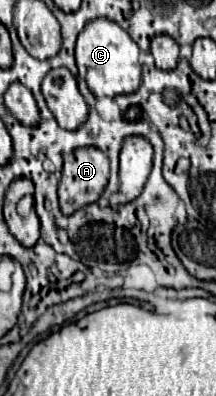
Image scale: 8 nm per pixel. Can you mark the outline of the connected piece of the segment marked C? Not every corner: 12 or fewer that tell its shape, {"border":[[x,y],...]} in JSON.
{"border":[[89,21],[75,59],[95,97],[135,93],[139,45],[115,21]]}

